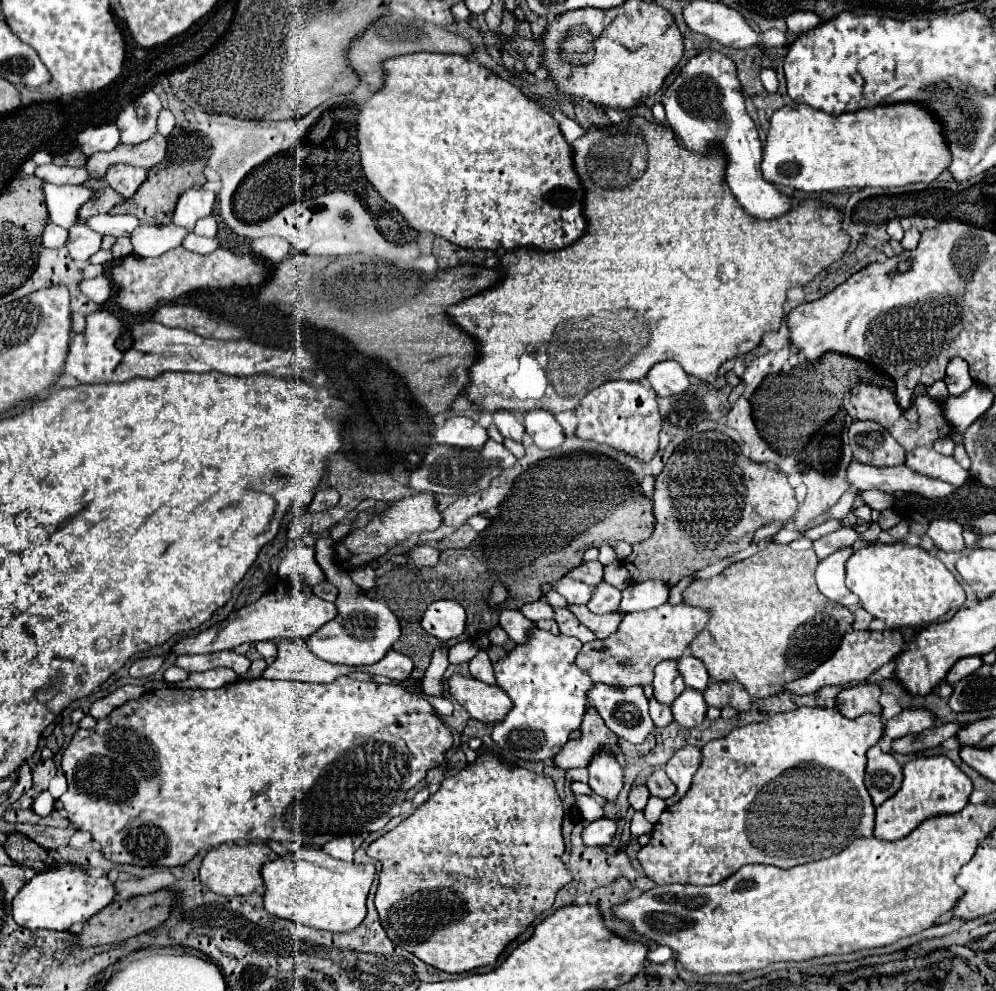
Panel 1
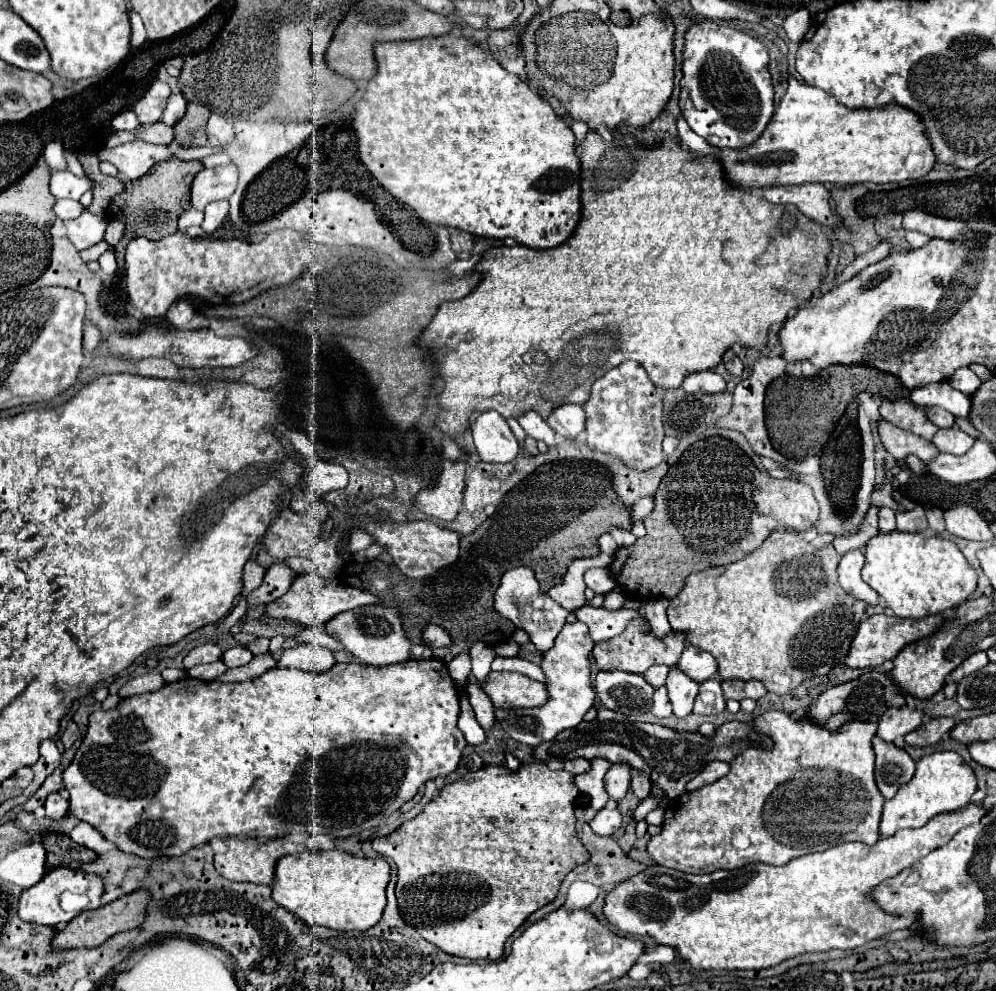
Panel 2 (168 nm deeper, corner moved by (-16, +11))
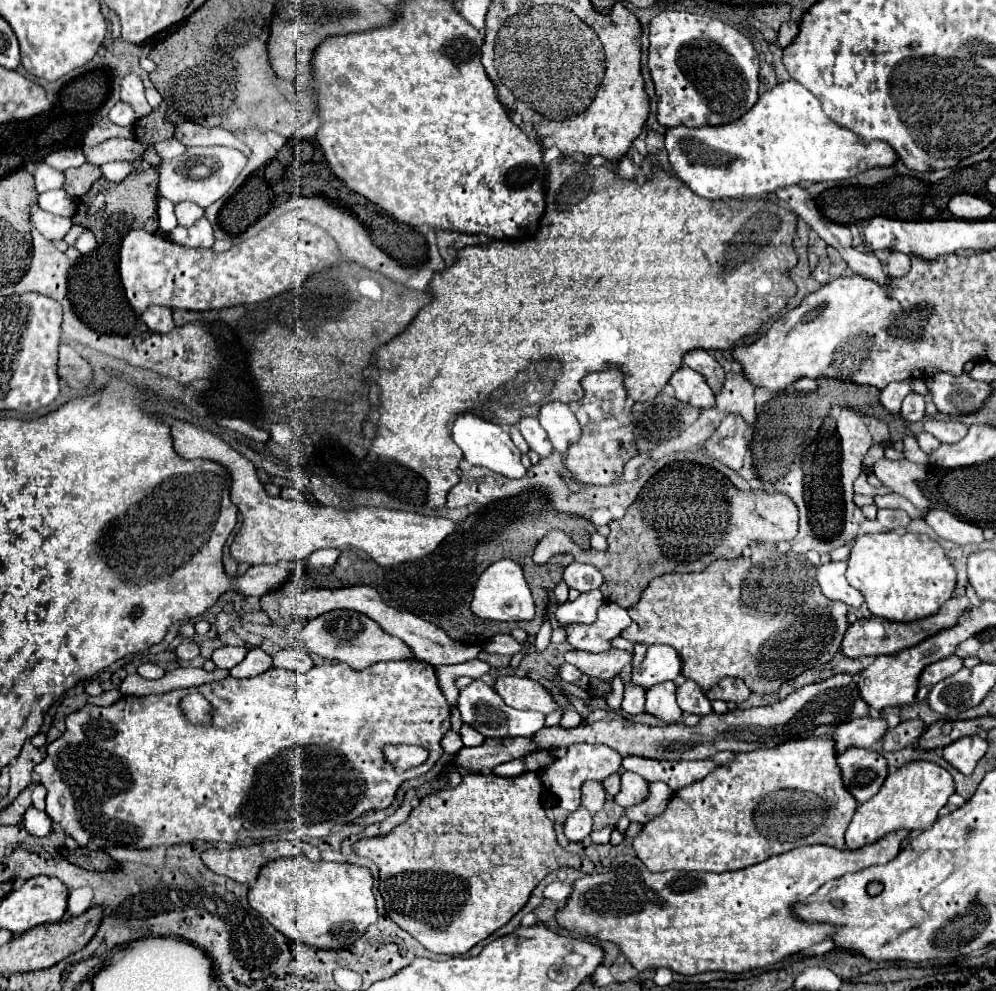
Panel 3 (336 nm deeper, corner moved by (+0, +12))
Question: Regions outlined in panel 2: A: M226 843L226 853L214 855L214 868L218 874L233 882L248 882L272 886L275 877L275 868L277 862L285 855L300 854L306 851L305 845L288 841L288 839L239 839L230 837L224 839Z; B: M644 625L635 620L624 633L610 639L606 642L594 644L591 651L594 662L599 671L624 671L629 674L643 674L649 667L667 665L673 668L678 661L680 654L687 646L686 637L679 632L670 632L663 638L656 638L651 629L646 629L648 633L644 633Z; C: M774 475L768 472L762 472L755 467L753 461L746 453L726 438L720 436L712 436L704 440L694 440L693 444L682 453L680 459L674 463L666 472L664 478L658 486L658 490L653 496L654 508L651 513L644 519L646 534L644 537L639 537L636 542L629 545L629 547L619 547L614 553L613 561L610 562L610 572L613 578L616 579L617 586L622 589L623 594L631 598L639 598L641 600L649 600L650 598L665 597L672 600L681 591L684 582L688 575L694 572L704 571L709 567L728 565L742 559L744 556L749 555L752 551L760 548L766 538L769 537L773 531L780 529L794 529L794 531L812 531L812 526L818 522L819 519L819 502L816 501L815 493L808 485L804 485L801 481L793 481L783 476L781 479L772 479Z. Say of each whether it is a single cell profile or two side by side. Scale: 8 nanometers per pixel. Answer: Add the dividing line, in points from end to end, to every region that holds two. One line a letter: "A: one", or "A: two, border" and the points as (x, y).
A: one
B: one
C: one

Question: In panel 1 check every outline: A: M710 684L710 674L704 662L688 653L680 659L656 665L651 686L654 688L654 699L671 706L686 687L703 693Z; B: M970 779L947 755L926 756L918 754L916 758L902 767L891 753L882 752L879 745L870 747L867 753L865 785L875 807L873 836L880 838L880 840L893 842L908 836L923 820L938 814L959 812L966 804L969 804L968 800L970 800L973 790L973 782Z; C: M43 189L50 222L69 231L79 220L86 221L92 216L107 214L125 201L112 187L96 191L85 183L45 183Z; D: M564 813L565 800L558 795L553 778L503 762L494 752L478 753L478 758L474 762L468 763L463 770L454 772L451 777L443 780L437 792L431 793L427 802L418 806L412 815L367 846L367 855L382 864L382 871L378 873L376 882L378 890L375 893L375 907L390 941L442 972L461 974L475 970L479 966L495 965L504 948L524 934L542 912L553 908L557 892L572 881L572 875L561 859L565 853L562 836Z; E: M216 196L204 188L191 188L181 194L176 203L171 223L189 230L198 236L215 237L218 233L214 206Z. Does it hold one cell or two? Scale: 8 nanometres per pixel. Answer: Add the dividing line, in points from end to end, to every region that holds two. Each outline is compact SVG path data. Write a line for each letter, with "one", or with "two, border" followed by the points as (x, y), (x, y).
A: two, border (677, 659), (676, 668), (687, 686)
B: two, border (903, 767), (900, 787), (875, 807)
C: two, border (97, 191), (78, 211), (80, 219)
D: one
E: two, border (214, 214), (201, 217), (195, 223), (193, 232)

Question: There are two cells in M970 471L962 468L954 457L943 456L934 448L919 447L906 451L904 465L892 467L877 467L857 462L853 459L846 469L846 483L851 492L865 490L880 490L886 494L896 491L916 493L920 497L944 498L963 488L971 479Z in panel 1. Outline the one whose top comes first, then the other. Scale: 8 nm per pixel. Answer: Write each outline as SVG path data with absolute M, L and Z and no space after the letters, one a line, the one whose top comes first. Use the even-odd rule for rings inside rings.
M919 447L906 451L904 465L924 477L963 488L971 479L970 471L962 468L954 457L943 456L934 448Z
M853 459L846 469L846 483L851 492L880 490L886 494L896 491L916 493L920 497L944 498L957 491L956 487L936 479L924 477L906 465L877 467Z

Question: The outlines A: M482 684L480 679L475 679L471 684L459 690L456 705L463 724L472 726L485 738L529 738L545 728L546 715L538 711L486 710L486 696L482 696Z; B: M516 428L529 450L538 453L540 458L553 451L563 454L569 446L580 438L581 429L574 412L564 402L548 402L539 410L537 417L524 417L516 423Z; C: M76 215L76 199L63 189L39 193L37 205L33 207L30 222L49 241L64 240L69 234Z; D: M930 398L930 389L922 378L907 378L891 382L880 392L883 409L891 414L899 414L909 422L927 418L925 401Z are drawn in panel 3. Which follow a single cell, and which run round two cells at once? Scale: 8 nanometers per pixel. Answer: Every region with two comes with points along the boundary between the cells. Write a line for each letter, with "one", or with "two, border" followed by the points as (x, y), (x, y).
A: one
B: two, border (537, 416), (538, 423), (544, 430), (554, 450)
C: two, border (36, 206), (56, 215), (72, 217)
D: two, border (926, 399), (919, 394), (909, 394), (901, 402), (898, 413)

